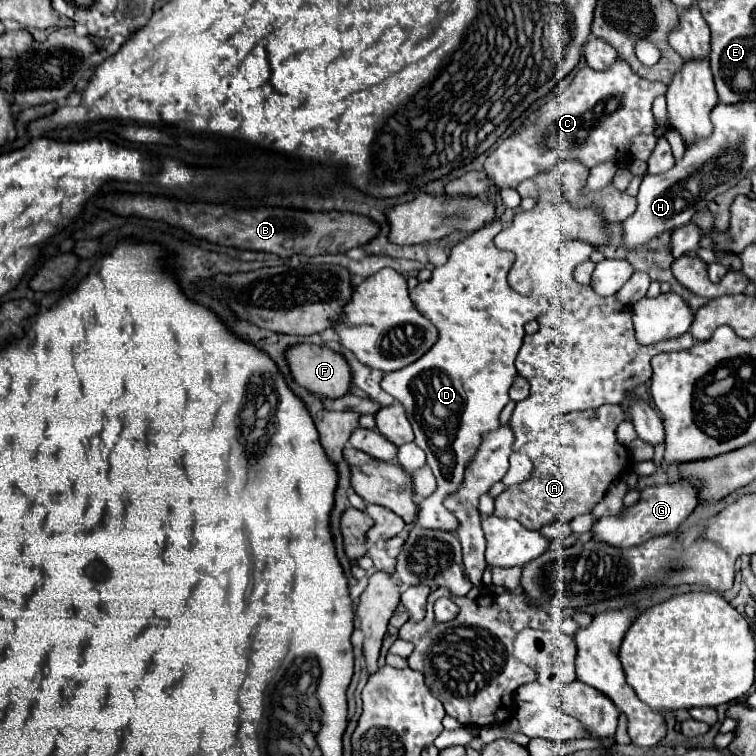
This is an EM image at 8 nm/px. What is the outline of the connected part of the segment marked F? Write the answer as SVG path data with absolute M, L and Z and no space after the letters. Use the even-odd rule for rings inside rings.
M302 343L302 345L290 347L286 357L288 357L292 377L296 379L296 383L300 383L302 387L310 389L314 395L328 397L328 399L338 399L338 397L342 397L342 395L346 395L350 391L352 369L350 369L348 361L344 359L344 355L340 355L340 353L332 351L332 349L328 351L328 347Z

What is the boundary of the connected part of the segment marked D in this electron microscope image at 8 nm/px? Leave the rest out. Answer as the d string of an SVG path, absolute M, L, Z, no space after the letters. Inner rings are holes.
M494 221L492 225L472 233L470 237L454 245L450 251L448 263L442 267L436 267L432 271L430 281L420 283L416 289L410 291L414 305L438 327L440 335L434 347L426 355L422 355L416 363L400 371L386 373L382 379L382 389L404 405L416 435L414 443L424 449L426 463L430 465L438 481L436 491L418 503L420 505L418 525L422 529L442 529L442 531L456 533L458 519L442 505L442 499L446 499L452 493L452 489L458 489L462 485L466 465L474 459L474 453L478 451L482 437L500 427L500 413L510 401L508 391L514 379L518 377L514 359L526 335L524 325L548 311L548 307L540 299L524 297L510 289L506 277L514 263L514 253L502 251L494 245L494 237L496 233L500 233L500 229L502 225Z

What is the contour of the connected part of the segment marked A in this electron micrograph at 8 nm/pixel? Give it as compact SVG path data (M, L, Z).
M620 405L538 421L534 441L522 447L522 451L515 451L532 459L534 473L526 483L512 485L498 495L492 515L516 519L526 529L542 529L548 523L570 523L574 517L590 513L606 495L610 483L630 467L630 453L616 439L616 427L622 421L626 421L626 411Z

